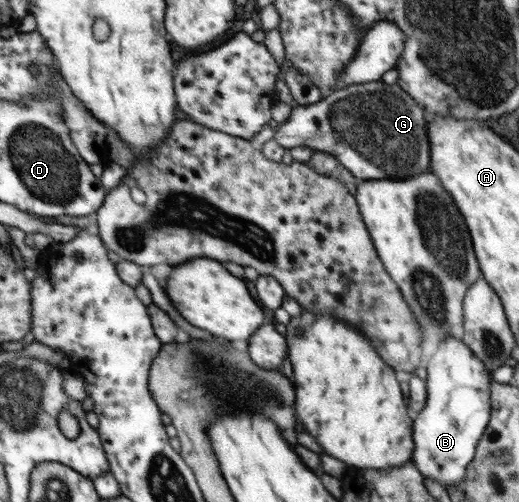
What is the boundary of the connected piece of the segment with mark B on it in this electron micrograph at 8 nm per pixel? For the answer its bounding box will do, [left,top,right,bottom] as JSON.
[411,336,492,486]

